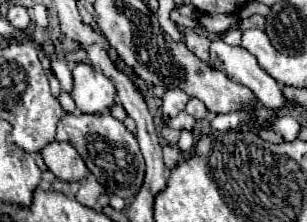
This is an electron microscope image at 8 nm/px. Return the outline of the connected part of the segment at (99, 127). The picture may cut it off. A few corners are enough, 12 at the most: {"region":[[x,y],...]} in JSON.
{"region":[[64,115],[56,141],[108,195],[144,183],[136,137],[112,115]]}

